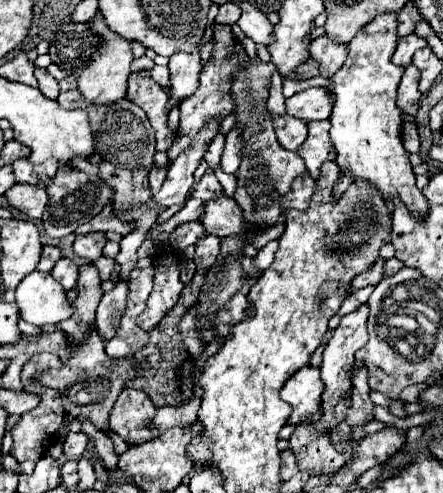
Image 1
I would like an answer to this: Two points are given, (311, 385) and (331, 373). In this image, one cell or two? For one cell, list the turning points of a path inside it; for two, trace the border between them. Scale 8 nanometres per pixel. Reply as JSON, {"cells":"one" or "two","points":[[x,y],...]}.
{"cells":"two","points":[[316,422],[321,418],[321,405],[323,400],[322,394],[325,390],[324,382],[322,382],[321,379],[320,368]]}

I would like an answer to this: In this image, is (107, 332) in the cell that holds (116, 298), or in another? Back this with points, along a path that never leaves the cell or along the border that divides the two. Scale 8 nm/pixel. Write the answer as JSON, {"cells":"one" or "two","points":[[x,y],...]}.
{"cells":"one","points":[[103,315]]}

